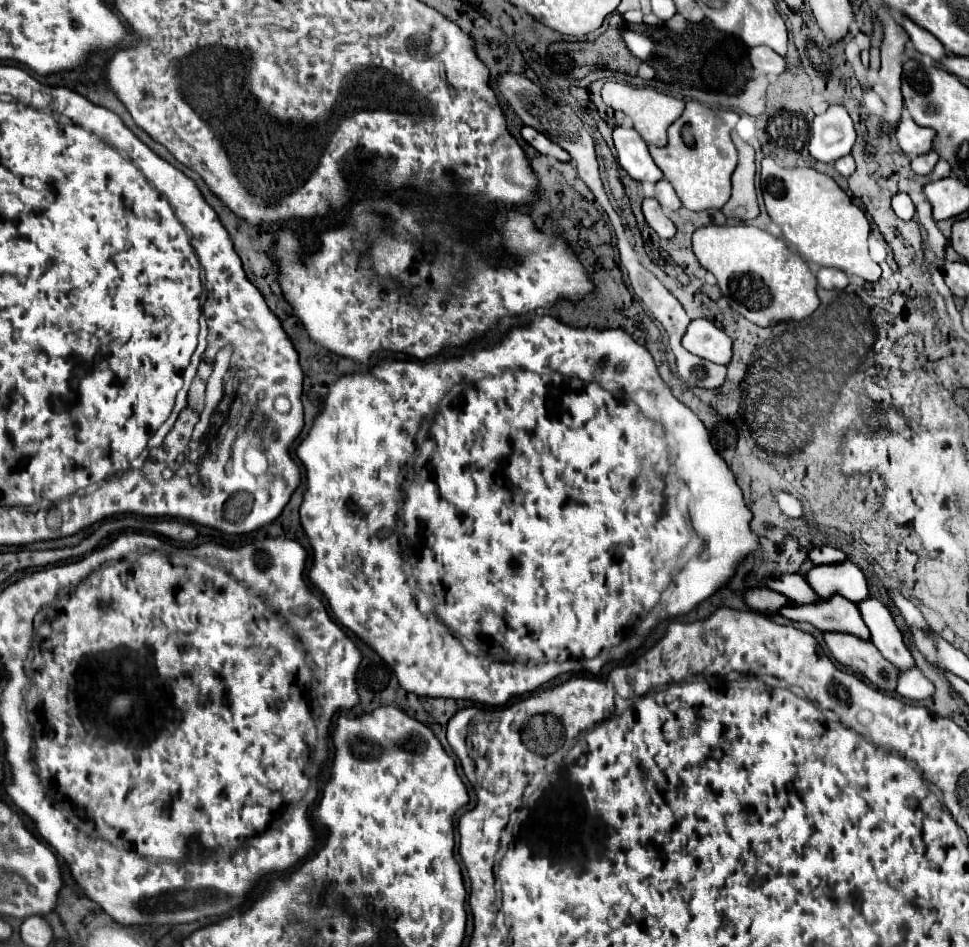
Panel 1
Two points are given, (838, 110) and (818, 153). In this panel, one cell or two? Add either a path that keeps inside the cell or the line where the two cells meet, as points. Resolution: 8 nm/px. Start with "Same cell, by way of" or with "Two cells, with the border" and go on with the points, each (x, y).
Same cell, by way of (819, 132)

